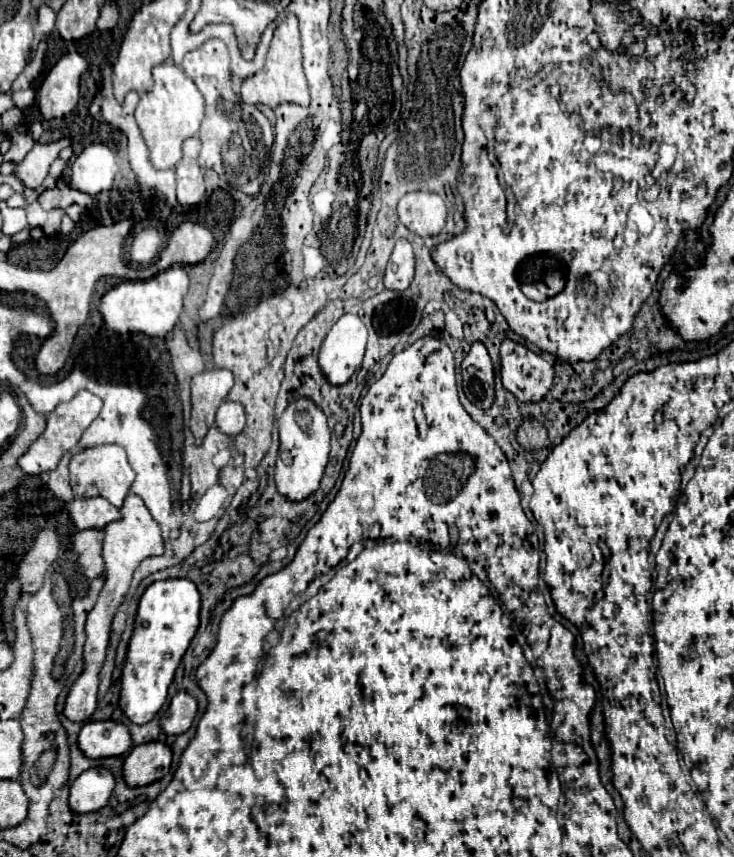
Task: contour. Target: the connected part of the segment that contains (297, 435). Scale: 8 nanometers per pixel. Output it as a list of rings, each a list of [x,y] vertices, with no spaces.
[[[298,399],[290,403],[278,419],[278,429],[280,429],[280,451],[274,471],[276,487],[278,493],[284,495],[288,501],[298,503],[310,497],[320,487],[320,479],[324,475],[330,453],[330,429],[326,425],[326,415],[308,399]]]

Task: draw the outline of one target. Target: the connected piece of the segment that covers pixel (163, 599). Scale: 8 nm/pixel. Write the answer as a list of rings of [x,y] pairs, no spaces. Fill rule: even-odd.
[[[190,579],[156,581],[144,591],[122,669],[120,705],[132,723],[148,723],[162,709],[174,673],[200,625],[200,607],[202,595]],[[168,653],[170,657],[166,657]]]

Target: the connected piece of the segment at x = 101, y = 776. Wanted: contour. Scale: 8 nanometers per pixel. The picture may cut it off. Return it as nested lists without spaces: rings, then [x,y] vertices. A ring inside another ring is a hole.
[[[92,767],[84,771],[70,789],[70,805],[74,813],[90,813],[102,809],[112,791],[114,791],[114,777],[106,767]]]

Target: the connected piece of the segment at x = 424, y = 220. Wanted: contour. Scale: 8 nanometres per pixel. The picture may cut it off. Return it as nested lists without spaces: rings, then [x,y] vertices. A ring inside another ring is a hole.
[[[408,193],[398,203],[400,221],[420,237],[432,237],[446,223],[446,205],[436,193]]]

